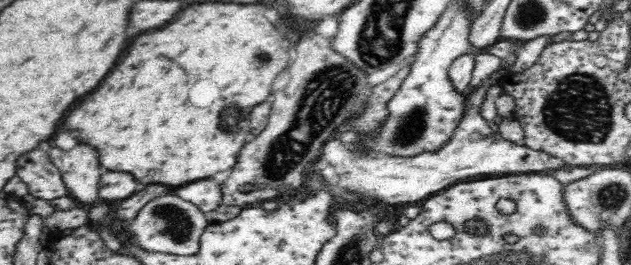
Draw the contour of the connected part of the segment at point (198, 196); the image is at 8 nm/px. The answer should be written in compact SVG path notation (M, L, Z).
M206 177L197 181L190 181L172 189L172 194L195 204L201 211L216 210L224 200L222 183L215 177Z

